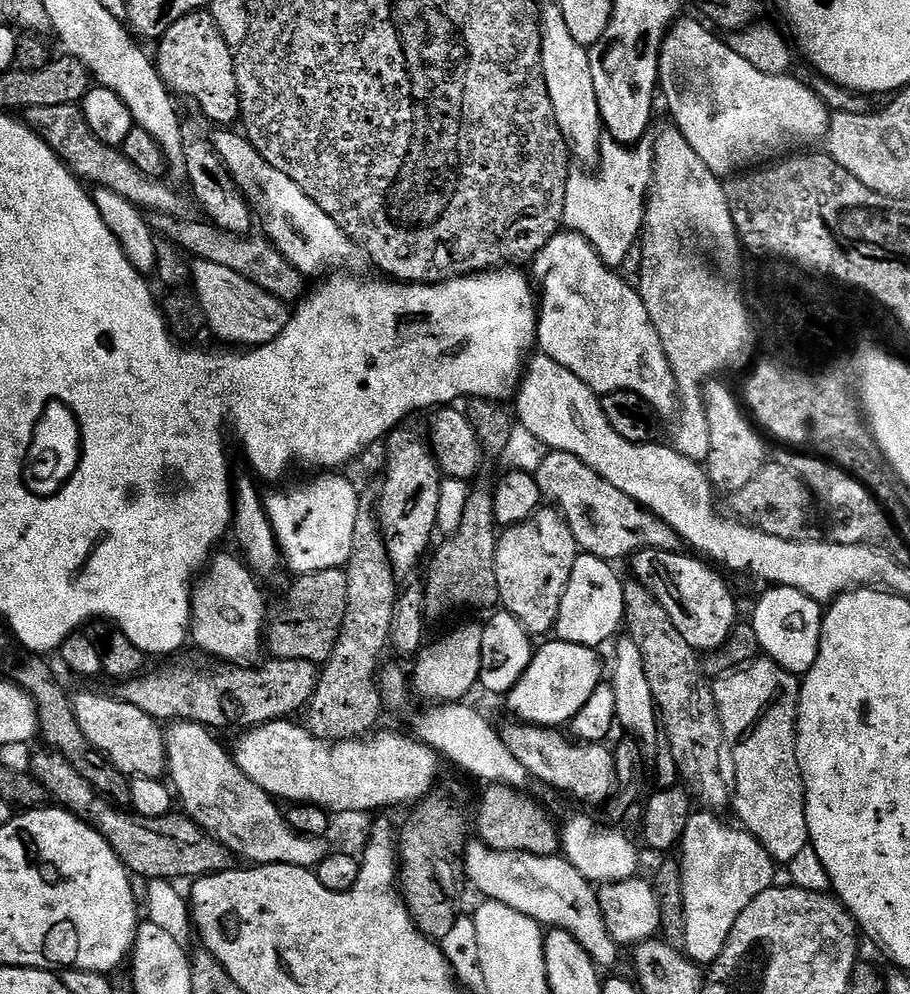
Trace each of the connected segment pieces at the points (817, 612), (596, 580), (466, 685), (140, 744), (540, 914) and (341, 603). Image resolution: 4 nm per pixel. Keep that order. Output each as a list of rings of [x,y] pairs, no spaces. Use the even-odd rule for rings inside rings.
[[[772,586],[767,591],[757,602],[750,617],[754,634],[758,634],[761,653],[793,676],[803,678],[814,666],[814,658],[818,658],[820,631],[824,621],[821,601],[811,600],[796,588]]]
[[[587,554],[577,555],[574,562],[574,570],[570,574],[570,582],[566,586],[566,594],[560,603],[560,613],[556,619],[554,629],[555,635],[561,640],[586,646],[587,648],[599,649],[600,644],[604,644],[608,639],[611,641],[617,635],[616,631],[621,631],[624,624],[624,586],[625,581],[620,580],[620,576],[615,572],[613,565],[609,561],[590,556]]]
[[[460,624],[453,632],[445,634],[441,640],[427,645],[415,657],[416,669],[410,672],[410,688],[424,700],[436,704],[460,702],[473,687],[479,685],[479,671],[482,663],[482,640],[484,629],[480,624]]]
[[[96,692],[75,693],[72,696],[72,708],[76,711],[78,726],[87,740],[103,752],[122,775],[142,780],[158,780],[167,773],[168,751],[161,721],[138,710],[138,706],[130,706],[130,702]]]
[[[476,838],[465,847],[462,863],[467,883],[473,884],[485,901],[497,900],[510,906],[545,929],[561,928],[568,932],[590,954],[597,969],[615,966],[622,948],[606,930],[597,889],[563,855],[499,852]]]
[[[343,567],[318,570],[297,575],[294,581],[267,621],[267,651],[277,660],[305,660],[323,666],[332,658],[346,618],[347,571]]]

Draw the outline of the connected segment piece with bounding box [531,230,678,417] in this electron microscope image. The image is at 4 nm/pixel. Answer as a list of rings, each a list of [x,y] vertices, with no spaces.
[[[557,232],[531,264],[538,285],[539,351],[578,374],[596,393],[633,392],[661,417],[671,417],[678,408],[676,379],[639,291],[604,265],[594,246],[577,232]]]

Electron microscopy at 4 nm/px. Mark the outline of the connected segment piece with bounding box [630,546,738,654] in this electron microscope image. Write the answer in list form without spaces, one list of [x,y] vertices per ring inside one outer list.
[[[641,547],[631,557],[631,575],[658,598],[662,610],[670,614],[678,634],[686,638],[690,647],[700,654],[717,651],[728,643],[738,623],[736,600],[727,582],[719,576],[721,573],[711,563],[692,554],[680,555],[679,551],[659,552],[657,548]]]

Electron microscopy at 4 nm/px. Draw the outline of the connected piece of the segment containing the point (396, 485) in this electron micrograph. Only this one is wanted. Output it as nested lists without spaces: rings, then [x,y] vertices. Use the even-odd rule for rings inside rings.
[[[408,426],[393,428],[386,437],[388,464],[382,473],[384,481],[380,484],[380,500],[378,496],[378,515],[380,527],[384,530],[386,550],[392,569],[400,578],[410,575],[416,568],[416,560],[423,561],[433,547],[432,535],[440,520],[442,481],[441,470],[425,433],[421,429],[419,432],[416,428],[404,427]]]

